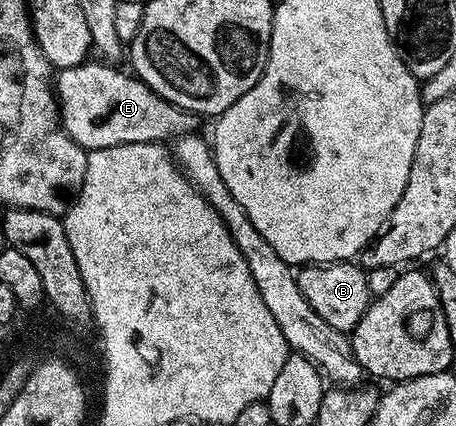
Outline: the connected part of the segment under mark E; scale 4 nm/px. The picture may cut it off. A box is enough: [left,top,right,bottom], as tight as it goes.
[54,61,198,151]

